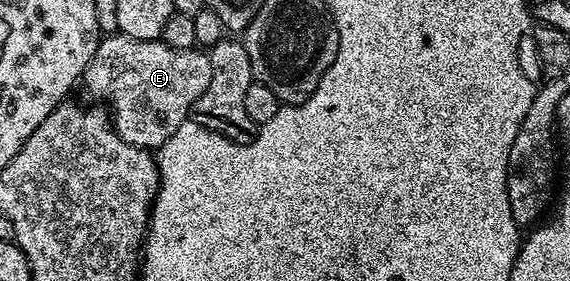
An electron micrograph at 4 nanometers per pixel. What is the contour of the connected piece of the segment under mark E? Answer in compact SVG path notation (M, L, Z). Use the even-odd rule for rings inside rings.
M119 33L101 38L82 76L82 87L96 98L93 100L110 108L110 118L122 141L145 149L160 148L178 125L189 122L194 101L206 93L206 85L210 85L210 61L203 50L174 49L160 39L135 39Z

